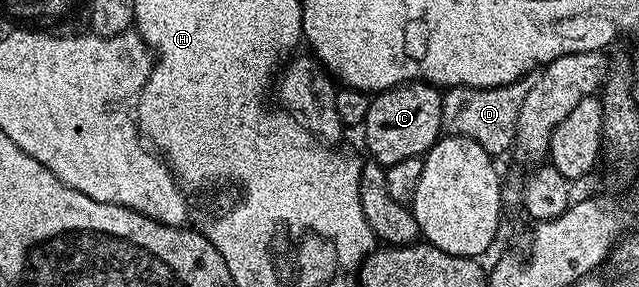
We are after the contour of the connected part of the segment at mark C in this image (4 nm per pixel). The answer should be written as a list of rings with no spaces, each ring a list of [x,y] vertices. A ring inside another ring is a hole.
[[[412,81],[405,85],[396,85],[393,89],[383,89],[370,102],[364,132],[366,132],[366,149],[370,152],[367,154],[373,160],[379,161],[381,165],[400,163],[400,159],[422,157],[444,133],[442,127],[442,93],[439,86],[427,85],[425,81]]]

